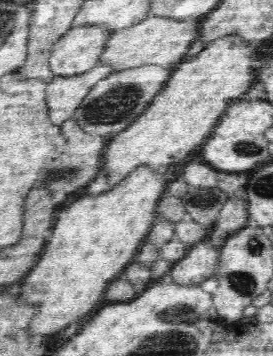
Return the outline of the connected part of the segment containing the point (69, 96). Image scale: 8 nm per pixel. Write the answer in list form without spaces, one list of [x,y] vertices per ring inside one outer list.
[[[98,64],[87,72],[75,76],[57,76],[53,78],[51,92],[47,96],[47,108],[49,108],[49,122],[61,126],[65,120],[69,120],[75,112],[75,108],[83,102],[89,91],[112,73],[111,67],[106,64]]]

